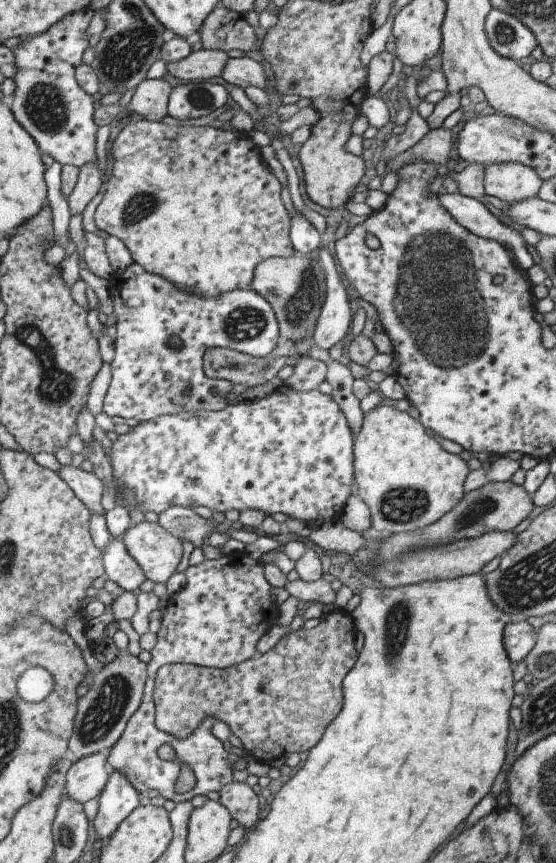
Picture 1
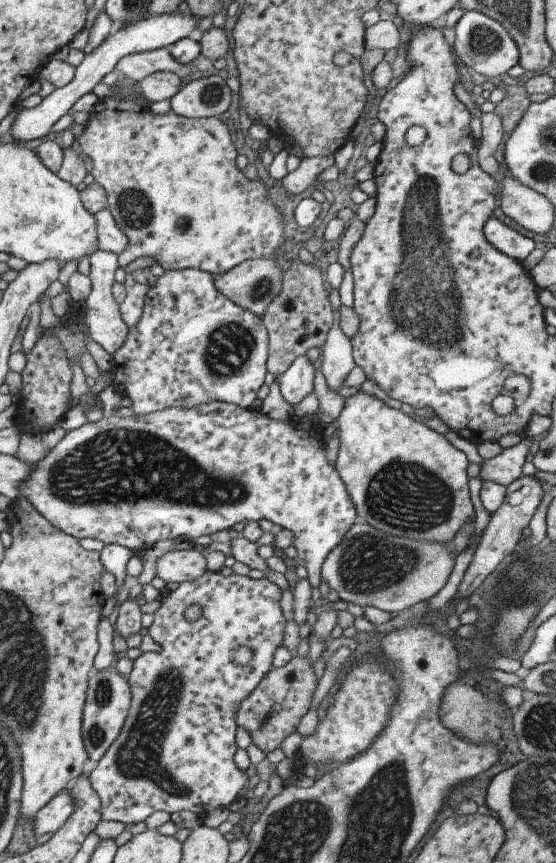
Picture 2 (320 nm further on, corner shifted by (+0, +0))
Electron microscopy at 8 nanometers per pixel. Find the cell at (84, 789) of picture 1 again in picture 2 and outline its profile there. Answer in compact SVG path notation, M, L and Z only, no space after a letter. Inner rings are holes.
M63 788L51 801L35 814L33 835L55 833L75 810L75 802L67 788Z

